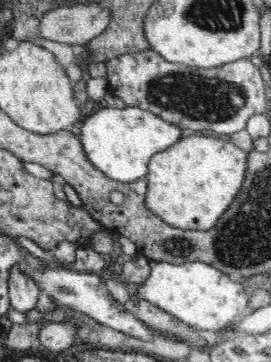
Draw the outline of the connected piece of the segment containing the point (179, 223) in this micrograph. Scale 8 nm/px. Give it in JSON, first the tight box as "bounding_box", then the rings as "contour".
{"bounding_box":[145,135,249,231],"contour":[[[197,135],[183,139],[171,149],[151,157],[145,205],[157,217],[179,229],[211,231],[247,189],[247,157],[249,151],[235,147],[229,139],[209,139]]]}

